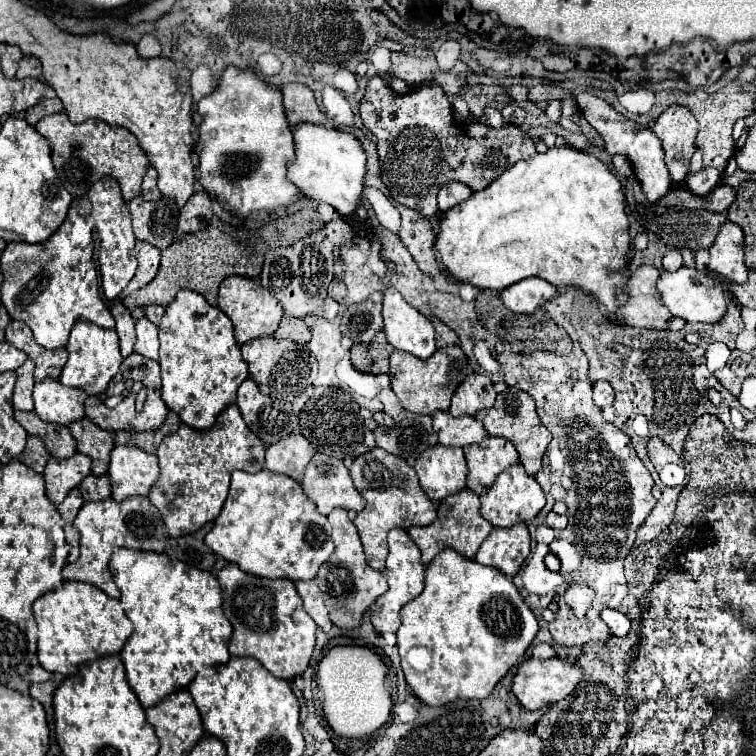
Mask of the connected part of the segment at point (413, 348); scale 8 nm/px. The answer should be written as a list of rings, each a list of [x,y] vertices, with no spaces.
[[[396,288],[384,292],[384,332],[394,348],[422,360],[436,352],[432,322],[412,308]]]

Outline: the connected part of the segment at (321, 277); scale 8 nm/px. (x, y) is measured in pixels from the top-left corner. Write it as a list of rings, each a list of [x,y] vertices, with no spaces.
[[[338,218],[328,222],[318,232],[298,240],[292,246],[272,248],[264,260],[260,284],[278,298],[286,314],[296,318],[318,316],[316,312],[322,308],[324,300],[328,298],[328,286],[332,282],[334,250],[336,246],[342,246],[346,240],[352,240],[352,226],[346,220]]]

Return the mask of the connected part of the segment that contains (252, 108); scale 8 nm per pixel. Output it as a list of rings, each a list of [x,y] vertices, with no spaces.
[[[228,66],[220,78],[218,88],[198,102],[198,114],[202,116],[200,142],[198,142],[198,182],[206,192],[222,196],[238,218],[248,218],[252,212],[274,212],[280,206],[294,204],[302,194],[286,180],[286,166],[294,158],[294,138],[290,134],[288,120],[282,108],[282,94],[262,82],[252,70],[238,70]]]

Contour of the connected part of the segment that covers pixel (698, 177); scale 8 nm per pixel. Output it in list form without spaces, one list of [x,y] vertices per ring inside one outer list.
[[[708,168],[708,172],[700,170],[698,174],[688,176],[686,178],[686,184],[688,184],[690,192],[694,192],[698,196],[706,196],[718,184],[718,180],[720,180],[720,172],[716,172],[714,168]]]

